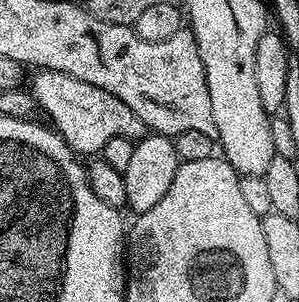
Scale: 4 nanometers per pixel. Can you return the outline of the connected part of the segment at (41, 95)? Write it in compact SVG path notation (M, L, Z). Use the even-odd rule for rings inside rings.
M39 69L32 74L31 92L37 101L38 110L46 113L48 124L57 130L74 153L84 155L100 154L103 143L110 139L122 137L138 142L146 136L147 130L143 119L123 103L123 99L115 99L111 91L103 91L103 87L95 87L91 83L83 83L83 79L75 79L75 75L67 75L63 71Z

